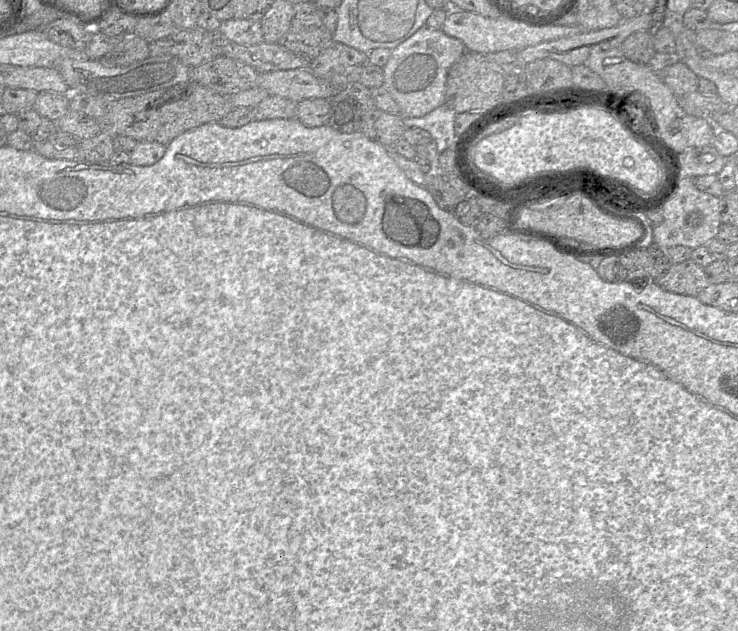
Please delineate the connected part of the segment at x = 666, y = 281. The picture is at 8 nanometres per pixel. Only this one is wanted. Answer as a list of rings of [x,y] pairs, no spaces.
[[[691,259],[682,263],[672,263],[670,269],[656,282],[669,292],[688,296],[697,296],[710,285],[705,268]]]

